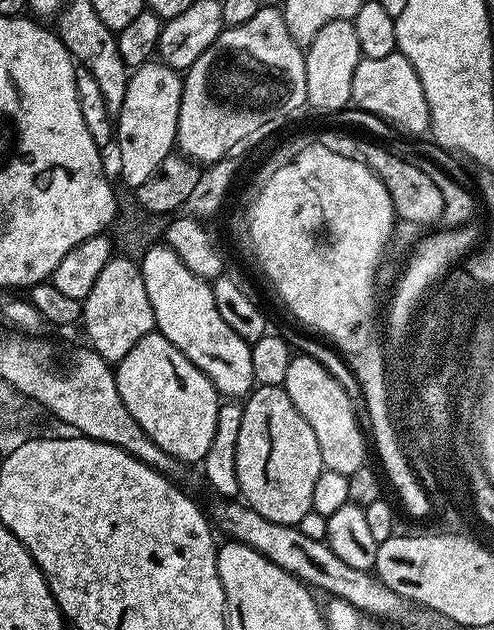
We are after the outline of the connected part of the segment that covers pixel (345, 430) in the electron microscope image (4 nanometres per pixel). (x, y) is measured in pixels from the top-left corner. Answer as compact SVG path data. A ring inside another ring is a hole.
M305 355L293 356L290 367L286 367L283 386L290 395L290 403L298 407L298 415L302 415L302 419L306 419L306 423L310 423L310 427L314 430L325 469L338 471L338 475L350 477L354 471L366 465L367 457L370 457L370 445L366 440L361 418L360 421L356 418L356 409L352 406L354 398L318 359Z

